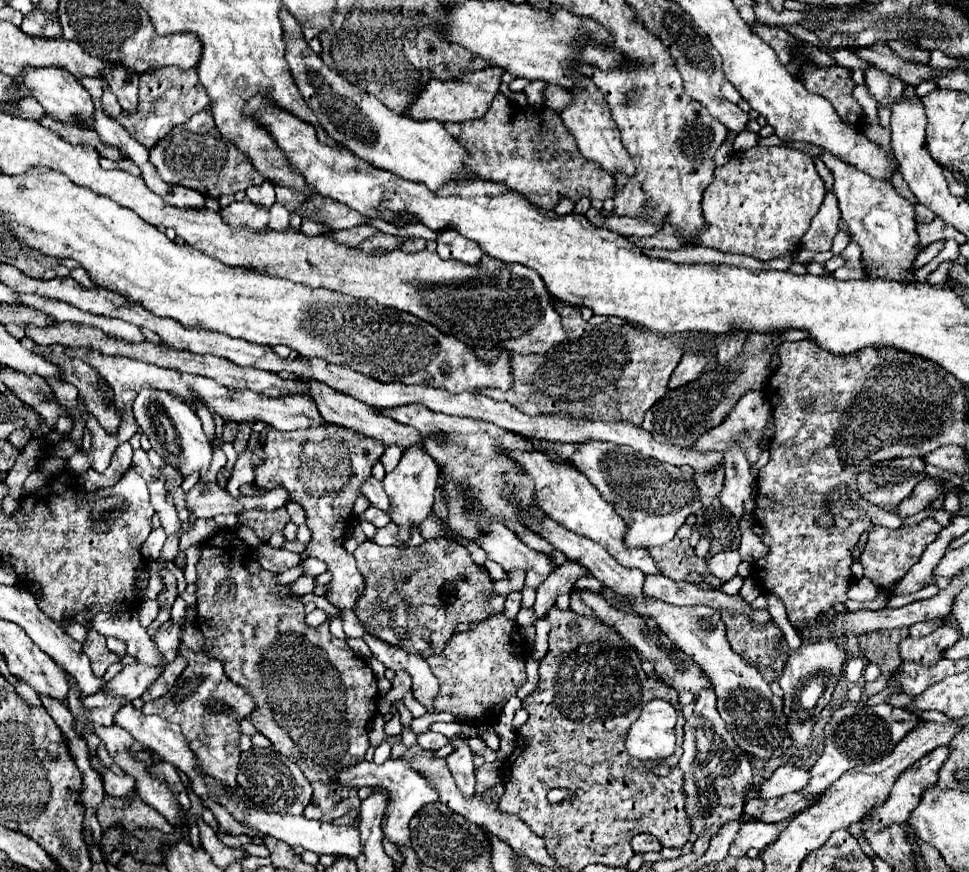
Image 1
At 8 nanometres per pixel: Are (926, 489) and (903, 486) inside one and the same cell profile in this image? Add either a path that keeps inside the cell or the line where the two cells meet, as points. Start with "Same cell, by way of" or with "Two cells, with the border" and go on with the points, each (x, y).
Two cells, with the border (894, 512), (899, 507), (899, 504), (914, 492), (915, 486), (928, 476)

